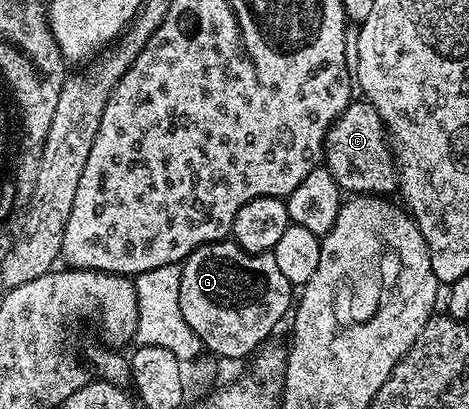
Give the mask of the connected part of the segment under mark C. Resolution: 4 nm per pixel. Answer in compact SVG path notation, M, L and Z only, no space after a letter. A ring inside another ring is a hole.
M364 99L349 103L348 108L332 123L324 141L322 157L325 168L343 192L390 195L397 190L398 172L388 161L391 154L386 153L382 145L385 137L387 131L377 110ZM332 135L336 135L336 147L332 147ZM332 159L336 159L336 167L332 167Z

